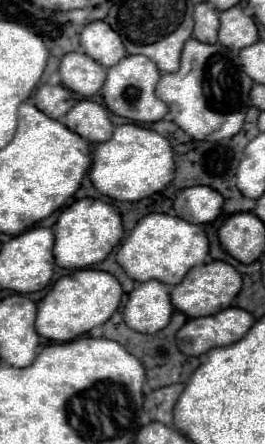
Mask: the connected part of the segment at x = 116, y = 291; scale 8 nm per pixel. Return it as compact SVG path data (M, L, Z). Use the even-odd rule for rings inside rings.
M76 270L70 276L62 276L52 290L44 296L44 300L38 304L38 316L36 316L36 332L52 342L68 342L74 340L86 332L90 332L94 326L104 324L118 308L122 296L122 288L118 280L102 270Z

